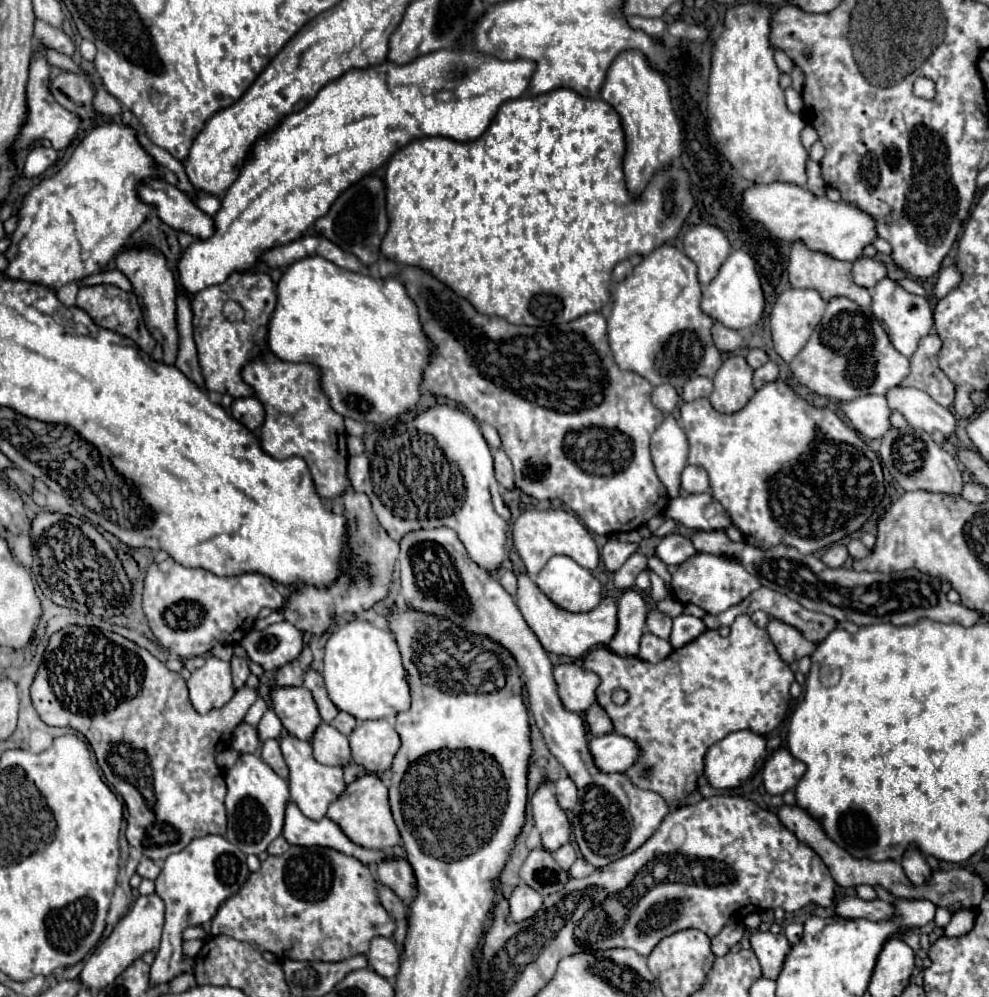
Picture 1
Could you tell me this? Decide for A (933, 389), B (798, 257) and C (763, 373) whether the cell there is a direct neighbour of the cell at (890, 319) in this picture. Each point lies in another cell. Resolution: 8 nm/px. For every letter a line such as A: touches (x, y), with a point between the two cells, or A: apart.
A: touches (919, 341)
B: touches (870, 298)
C: apart

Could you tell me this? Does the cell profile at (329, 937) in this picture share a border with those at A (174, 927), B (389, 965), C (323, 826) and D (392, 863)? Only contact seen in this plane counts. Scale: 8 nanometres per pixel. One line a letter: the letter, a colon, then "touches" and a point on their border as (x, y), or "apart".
A: touches (229, 897)
B: touches (372, 940)
C: touches (335, 850)
D: touches (374, 875)

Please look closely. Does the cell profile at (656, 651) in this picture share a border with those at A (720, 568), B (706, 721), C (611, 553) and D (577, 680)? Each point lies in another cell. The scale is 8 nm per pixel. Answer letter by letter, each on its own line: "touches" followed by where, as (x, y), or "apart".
A: apart
B: touches (654, 662)
C: apart
D: apart

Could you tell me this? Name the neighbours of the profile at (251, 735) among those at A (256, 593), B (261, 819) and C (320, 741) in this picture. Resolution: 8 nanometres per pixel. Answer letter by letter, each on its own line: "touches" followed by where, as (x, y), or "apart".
A: apart
B: touches (250, 752)
C: apart

